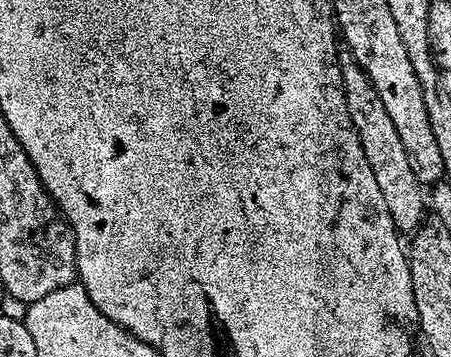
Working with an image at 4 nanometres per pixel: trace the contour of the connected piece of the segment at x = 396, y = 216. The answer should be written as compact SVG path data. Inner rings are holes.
M345 60L341 63L341 75L343 96L347 96L347 112L351 112L351 124L355 124L357 135L363 144L363 156L367 156L367 164L371 164L371 172L375 172L375 181L379 183L379 192L383 192L387 212L391 212L391 220L398 232L405 236L412 235L426 217L427 198L415 172L411 172L403 140L399 140L395 123L391 116L387 116L387 108L383 108L383 100L379 100L379 94L375 92L371 80L367 80L367 72L363 72L363 68L359 68L356 62Z

